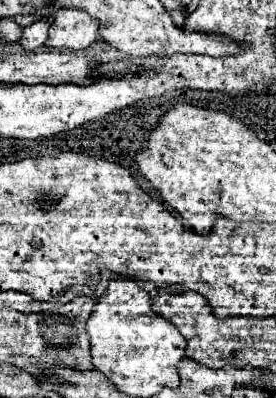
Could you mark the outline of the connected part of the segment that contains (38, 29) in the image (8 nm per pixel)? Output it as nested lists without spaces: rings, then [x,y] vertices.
[[[42,18],[42,22],[32,22],[30,26],[26,26],[22,32],[22,38],[20,38],[20,46],[28,52],[40,48],[48,38],[50,22],[52,22],[52,18]]]

